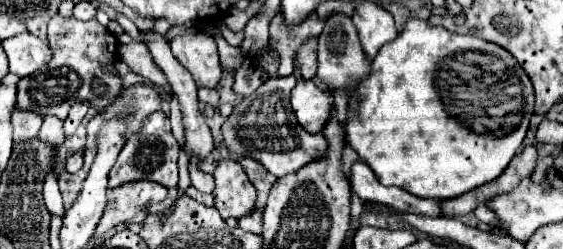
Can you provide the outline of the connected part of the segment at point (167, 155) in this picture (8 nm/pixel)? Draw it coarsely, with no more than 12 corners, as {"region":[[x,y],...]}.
{"region":[[151,113],[109,175],[177,185],[179,145],[169,117]]}

